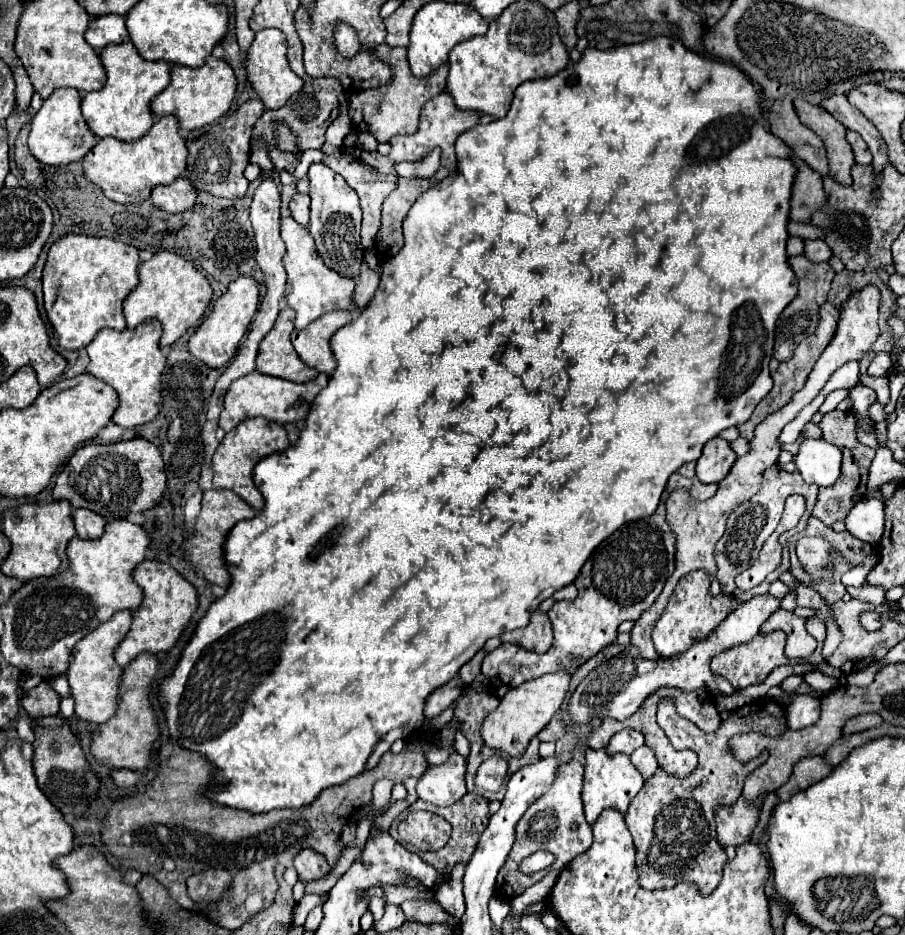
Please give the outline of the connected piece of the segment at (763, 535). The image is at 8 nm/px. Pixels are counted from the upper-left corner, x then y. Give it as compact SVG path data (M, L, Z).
M772 466L772 468L766 468L764 470L760 490L748 502L738 504L730 512L730 516L726 520L726 532L718 540L716 552L714 552L716 554L716 562L718 562L716 578L722 584L722 594L730 594L738 602L744 602L744 600L750 600L752 596L758 596L758 594L766 594L768 592L768 582L766 582L766 586L756 586L752 592L742 592L734 584L734 578L736 578L738 572L742 572L744 568L748 568L758 558L762 544L776 530L776 526L780 522L780 516L782 516L786 498L792 496L792 494L800 494L800 496L806 498L806 514L810 516L812 514L812 506L814 506L816 496L818 496L818 486L816 484L806 484L798 472L784 472L778 466Z

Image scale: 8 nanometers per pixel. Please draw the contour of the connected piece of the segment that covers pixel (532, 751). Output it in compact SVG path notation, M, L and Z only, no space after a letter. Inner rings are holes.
M534 738L528 746L528 750L520 756L520 758L514 758L514 770L518 770L520 766L528 766L528 764L534 764L536 760L540 760L540 754L538 754L538 746L540 746L540 740Z

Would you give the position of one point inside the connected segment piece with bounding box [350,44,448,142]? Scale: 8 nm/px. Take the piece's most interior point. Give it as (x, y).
(394, 109)

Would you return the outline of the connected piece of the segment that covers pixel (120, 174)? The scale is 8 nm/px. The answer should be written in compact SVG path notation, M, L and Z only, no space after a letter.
M164 116L164 118L156 118L150 132L146 136L142 136L140 140L120 142L116 138L100 138L96 148L92 148L92 152L88 152L88 156L84 156L82 168L84 168L84 176L92 184L96 184L112 202L132 204L132 202L148 200L154 186L172 184L186 170L186 156L188 156L188 150L186 150L184 138L178 134L178 120L174 116Z

